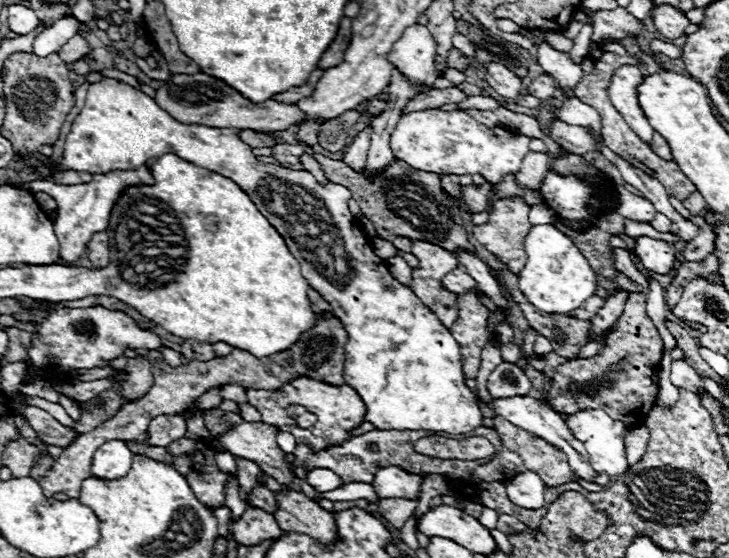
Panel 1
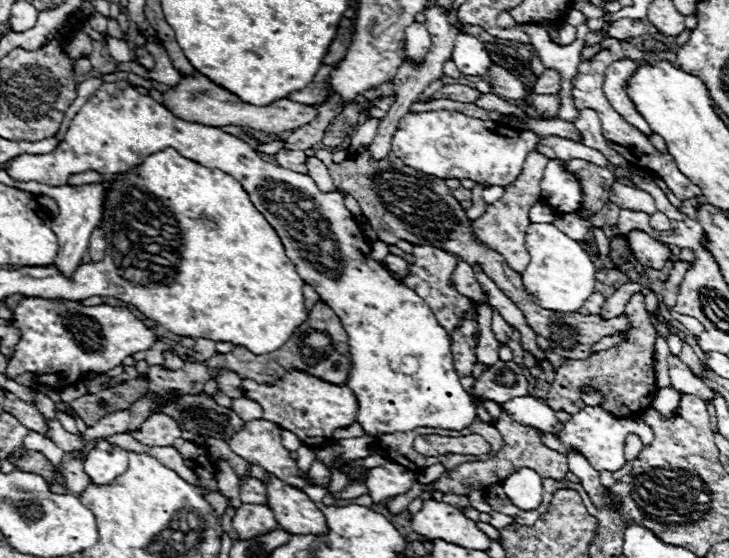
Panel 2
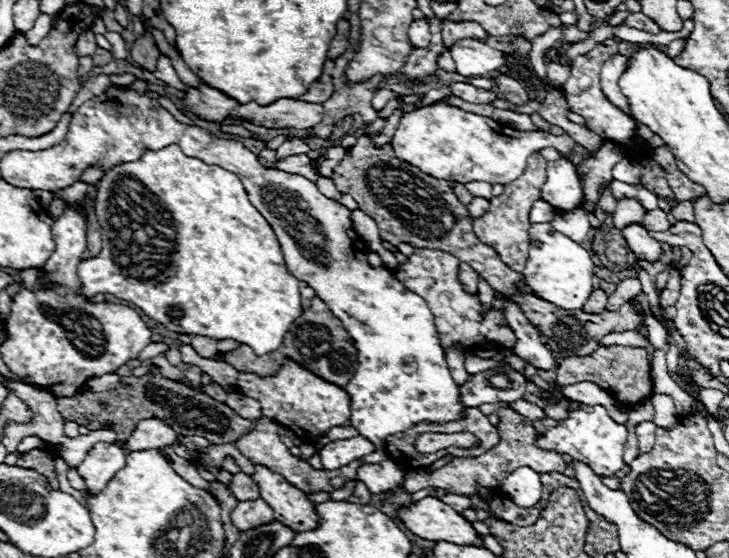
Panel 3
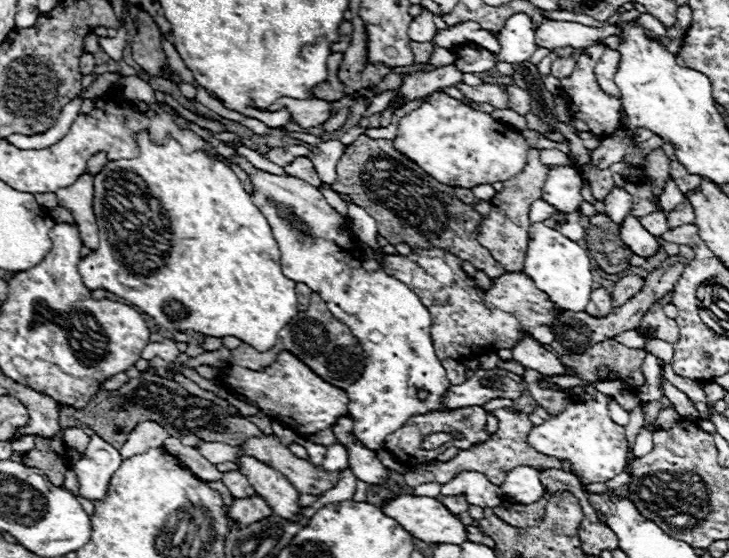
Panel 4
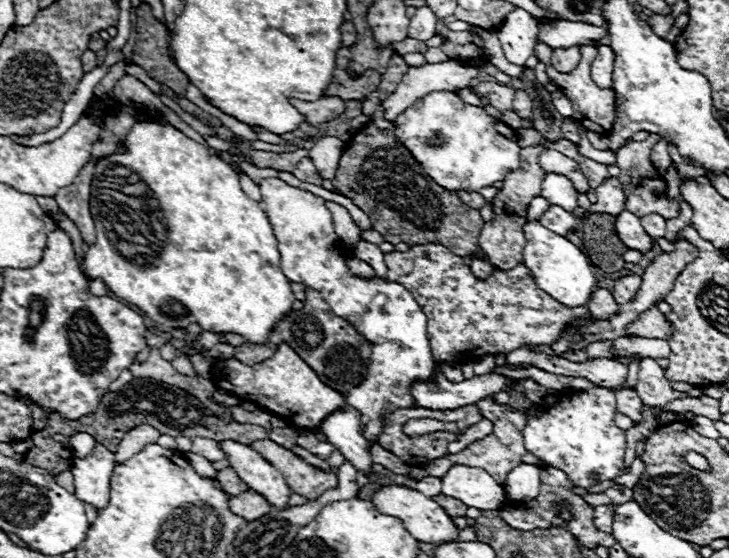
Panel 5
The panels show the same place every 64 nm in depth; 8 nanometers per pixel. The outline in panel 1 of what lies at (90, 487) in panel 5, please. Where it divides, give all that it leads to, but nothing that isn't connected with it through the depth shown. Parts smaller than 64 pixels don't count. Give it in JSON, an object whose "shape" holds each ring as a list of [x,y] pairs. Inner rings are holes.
{"shape":[[[122,440],[104,442],[92,456],[92,476],[100,480],[116,480],[126,476],[132,466],[132,452]]]}

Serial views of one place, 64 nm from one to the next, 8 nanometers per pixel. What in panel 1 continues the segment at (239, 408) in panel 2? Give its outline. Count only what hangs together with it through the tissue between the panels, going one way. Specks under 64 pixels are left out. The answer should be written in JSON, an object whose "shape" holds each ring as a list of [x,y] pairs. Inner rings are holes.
{"shape":[[[240,402],[238,408],[240,408],[240,416],[242,416],[242,420],[250,420],[250,422],[258,422],[258,420],[260,420],[260,416],[258,416],[258,412],[256,412],[256,408],[254,408],[252,404],[248,404],[248,402]]]}

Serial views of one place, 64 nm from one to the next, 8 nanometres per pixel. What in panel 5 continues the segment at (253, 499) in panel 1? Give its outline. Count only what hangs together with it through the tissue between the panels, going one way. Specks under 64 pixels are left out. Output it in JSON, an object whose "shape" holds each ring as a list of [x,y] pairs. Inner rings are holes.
{"shape":[[[232,468],[218,470],[218,472],[216,472],[216,480],[220,482],[222,490],[224,490],[226,494],[230,494],[230,496],[236,496],[236,494],[240,494],[240,492],[248,490],[248,486],[240,480],[240,476],[238,476]]]}

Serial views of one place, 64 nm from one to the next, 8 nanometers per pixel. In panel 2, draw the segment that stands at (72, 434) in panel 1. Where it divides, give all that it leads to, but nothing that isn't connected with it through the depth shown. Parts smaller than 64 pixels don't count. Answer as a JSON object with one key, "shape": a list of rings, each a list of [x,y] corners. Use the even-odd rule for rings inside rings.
{"shape":[[[12,392],[6,394],[6,402],[4,402],[4,412],[12,414],[16,420],[20,420],[26,428],[30,430],[36,430],[40,434],[46,432],[46,424],[44,424],[44,418],[42,414],[28,402],[16,398]]]}

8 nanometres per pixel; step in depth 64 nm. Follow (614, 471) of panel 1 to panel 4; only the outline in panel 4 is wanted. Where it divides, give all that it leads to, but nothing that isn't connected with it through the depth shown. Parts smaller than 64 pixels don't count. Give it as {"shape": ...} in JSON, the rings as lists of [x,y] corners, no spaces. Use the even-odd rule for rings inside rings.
{"shape":[[[596,392],[594,400],[578,402],[572,400],[564,412],[558,416],[550,416],[544,424],[532,426],[528,432],[528,442],[534,450],[554,456],[558,460],[568,460],[570,470],[582,484],[592,482],[606,482],[618,476],[626,470],[626,452],[628,452],[628,440],[624,434],[624,428],[612,422],[608,416],[608,404],[612,396]],[[642,427],[636,436],[635,443],[633,446],[633,455],[636,458],[642,457],[653,448],[652,442],[653,430],[649,427]]]}

